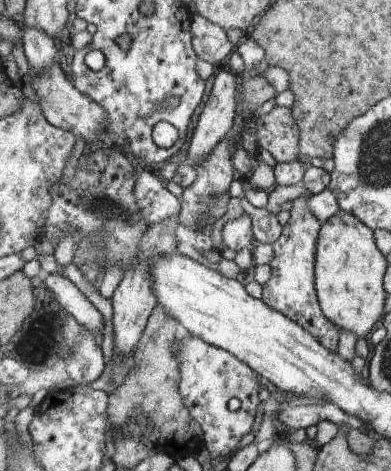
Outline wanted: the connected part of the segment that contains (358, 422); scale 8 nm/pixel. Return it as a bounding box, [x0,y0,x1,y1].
[277,402,364,429]

